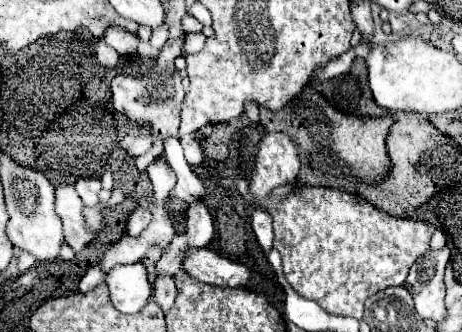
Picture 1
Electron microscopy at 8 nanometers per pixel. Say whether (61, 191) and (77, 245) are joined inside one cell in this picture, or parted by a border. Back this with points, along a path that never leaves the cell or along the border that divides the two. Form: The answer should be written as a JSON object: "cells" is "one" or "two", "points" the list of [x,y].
{"cells":"one","points":[[75,218]]}

